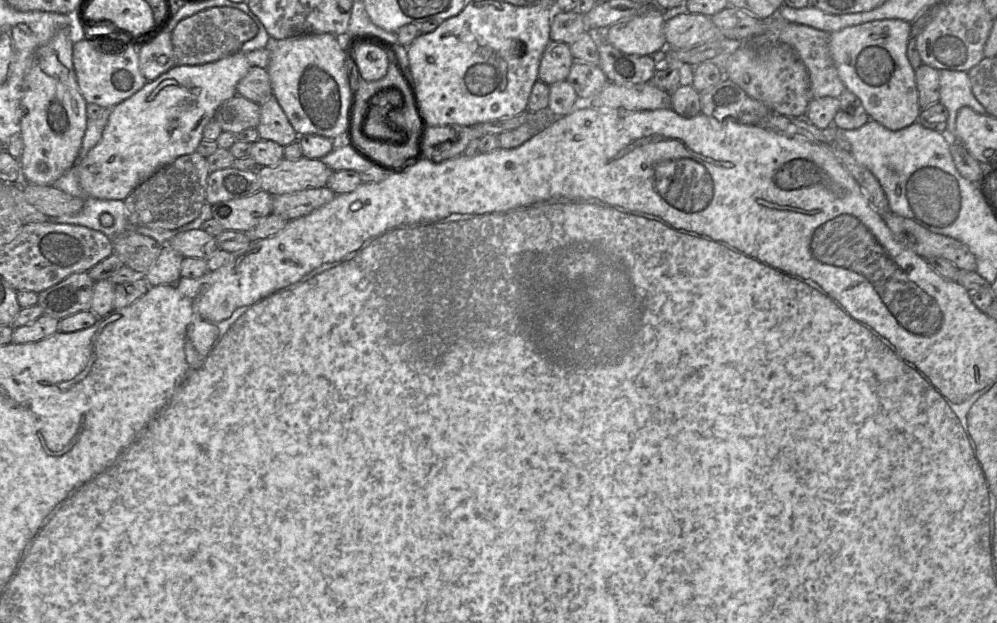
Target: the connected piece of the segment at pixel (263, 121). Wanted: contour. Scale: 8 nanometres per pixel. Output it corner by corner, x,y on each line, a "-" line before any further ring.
273,95
261,104
260,121
256,129
260,139
275,141
283,147
298,139
298,133

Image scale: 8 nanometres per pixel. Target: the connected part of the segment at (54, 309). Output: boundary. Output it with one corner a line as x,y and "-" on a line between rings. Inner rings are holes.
86,271
71,274
58,284
40,292
38,295
38,305
43,308
43,315
61,320
70,315
90,309
94,285
95,281

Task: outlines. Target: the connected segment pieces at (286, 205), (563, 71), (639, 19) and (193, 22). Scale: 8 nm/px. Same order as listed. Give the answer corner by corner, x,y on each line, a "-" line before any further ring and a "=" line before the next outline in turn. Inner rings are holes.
328,187
310,188
294,193
273,196
272,214
291,221
310,214
331,202
336,196
=
551,40
540,61
538,80
549,86
566,80
574,61
568,44
=
653,8
642,15
622,18
603,33
616,49
630,55
652,55
667,47
663,33
665,12
=
228,6
204,9
182,19
171,31
175,65
198,65
220,60
240,51
242,45
254,38
257,33
256,23
240,9

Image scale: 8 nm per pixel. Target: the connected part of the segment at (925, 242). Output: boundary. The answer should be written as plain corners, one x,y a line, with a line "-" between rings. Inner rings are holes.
892,212
879,213
894,240
924,259
944,258
959,270
976,271
976,259
960,241
934,233
915,221

